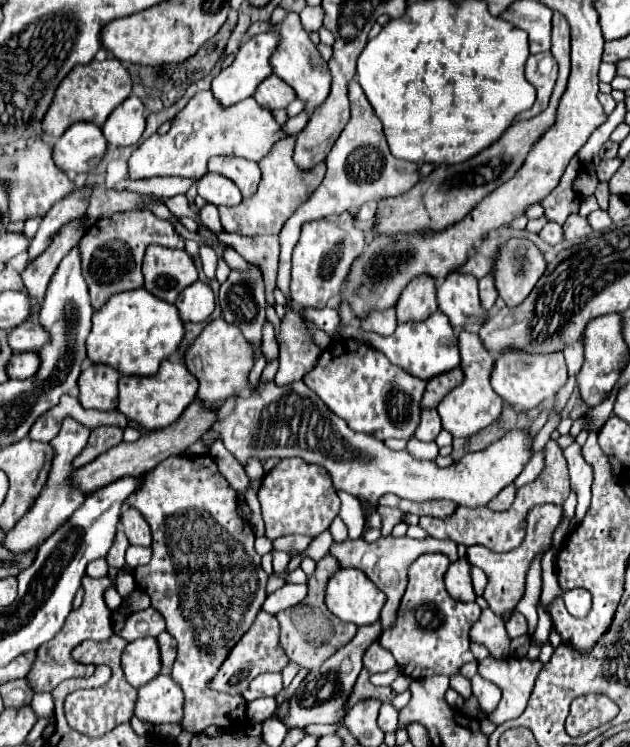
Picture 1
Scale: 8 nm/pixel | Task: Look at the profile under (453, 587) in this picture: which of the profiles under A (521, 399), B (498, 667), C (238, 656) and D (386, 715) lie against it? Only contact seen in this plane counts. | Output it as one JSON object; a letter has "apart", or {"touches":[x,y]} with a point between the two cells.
{"A":"apart","B":"apart","C":"apart","D":"apart"}

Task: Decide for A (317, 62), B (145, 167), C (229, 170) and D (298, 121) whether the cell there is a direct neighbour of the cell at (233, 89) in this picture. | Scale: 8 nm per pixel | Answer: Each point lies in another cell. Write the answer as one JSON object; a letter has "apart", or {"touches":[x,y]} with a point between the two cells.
{"A":{"touches":[273,51]},"B":{"touches":[232,104]},"C":"apart","D":"apart"}

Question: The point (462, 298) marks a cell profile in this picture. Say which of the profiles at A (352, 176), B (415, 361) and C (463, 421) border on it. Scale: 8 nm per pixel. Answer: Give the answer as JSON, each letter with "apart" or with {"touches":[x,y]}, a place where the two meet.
{"A":"apart","B":{"touches":[448,318]},"C":{"touches":[467,328]}}

